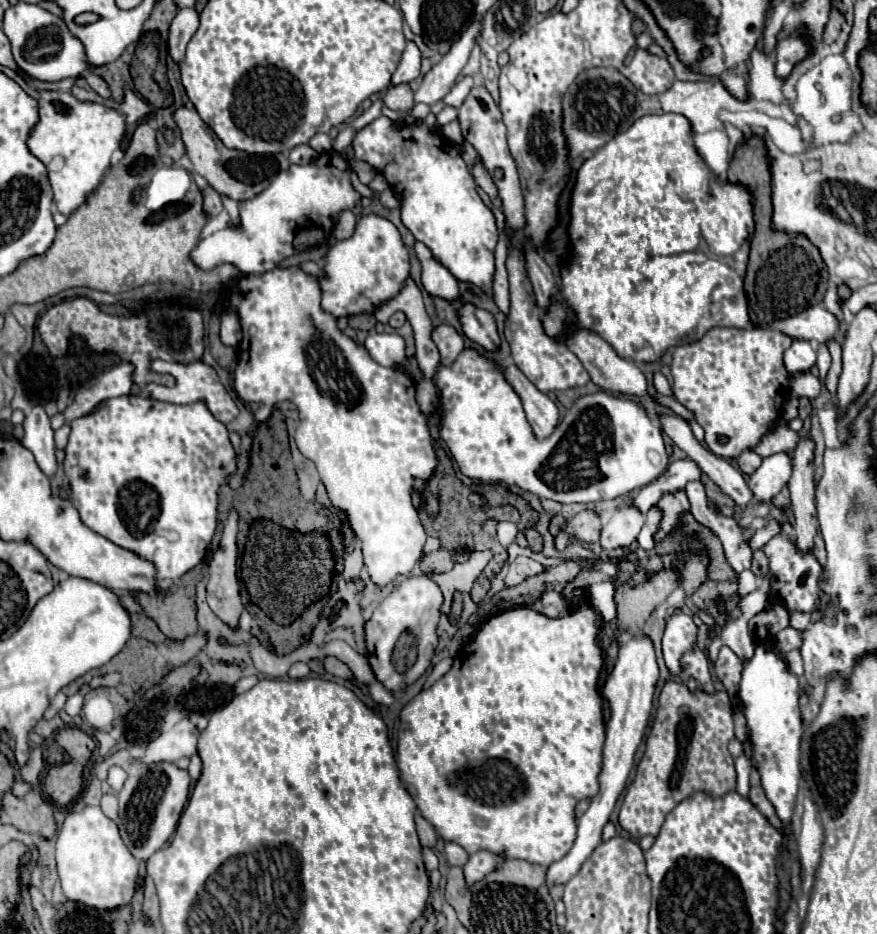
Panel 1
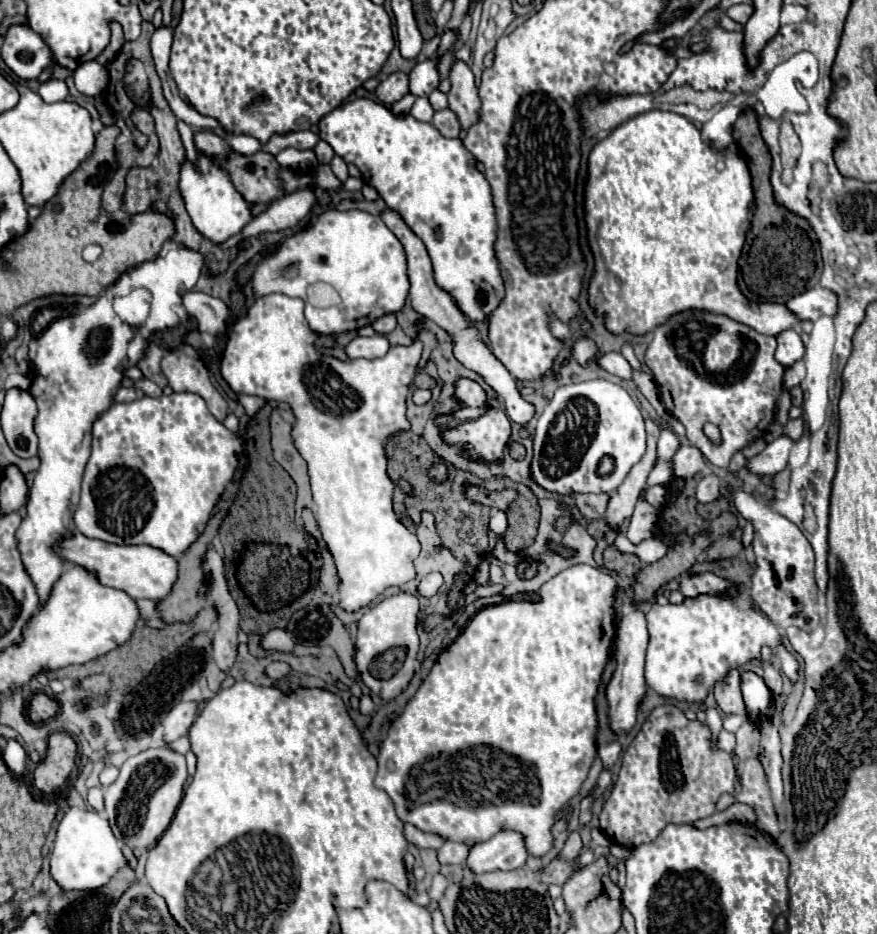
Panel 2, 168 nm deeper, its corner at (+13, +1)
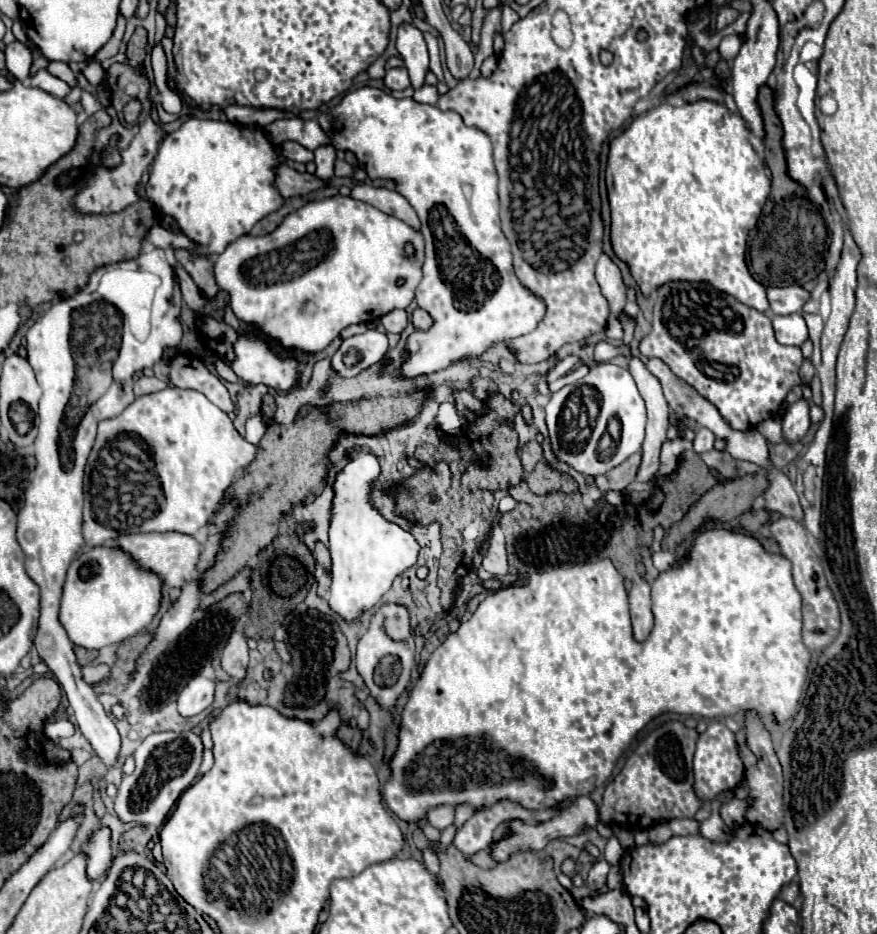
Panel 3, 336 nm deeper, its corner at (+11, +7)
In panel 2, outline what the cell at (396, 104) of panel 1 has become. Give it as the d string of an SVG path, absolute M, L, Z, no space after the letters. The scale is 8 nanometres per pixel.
M395 72L395 74L387 76L375 90L377 98L387 106L401 100L407 92L409 92L409 76L403 72Z

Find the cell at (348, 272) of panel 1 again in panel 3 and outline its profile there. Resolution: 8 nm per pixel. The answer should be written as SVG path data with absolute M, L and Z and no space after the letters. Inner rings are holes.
M333 196L333 198L325 198L325 200L319 200L319 202L305 204L297 212L289 214L283 220L283 224L275 232L271 232L267 236L249 236L249 234L245 234L241 238L237 238L233 244L229 244L229 248L223 254L217 256L217 260L215 260L215 276L217 276L219 288L223 288L223 290L227 290L231 294L231 308L233 308L233 312L235 312L235 316L239 320L243 320L245 324L256 328L259 333L277 340L287 350L293 350L293 352L319 352L333 338L337 338L343 328L347 328L351 324L379 320L383 314L387 314L391 310L397 310L397 308L405 310L413 302L415 288L421 282L421 264L423 264L423 236L421 236L421 232L413 232L413 228L409 228L405 222L397 220L395 216L383 214L381 210L373 208L371 204L365 204L365 202L359 202L359 200L353 200L353 198L345 198L345 196ZM325 230L331 234L331 240L325 240ZM407 244L411 244L415 248L413 256L405 254ZM397 280L403 280L403 284L397 284Z

